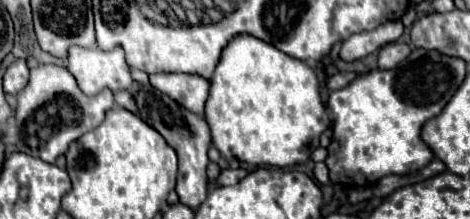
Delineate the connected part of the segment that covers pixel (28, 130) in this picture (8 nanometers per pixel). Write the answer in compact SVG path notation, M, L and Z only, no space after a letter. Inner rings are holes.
M38 65L30 69L28 85L18 93L18 107L16 107L16 149L38 157L48 163L56 163L60 155L64 155L72 141L80 135L96 129L104 119L104 113L114 105L114 95L110 89L100 91L94 97L84 95L74 77L62 65ZM60 95L60 111L46 111L44 107Z

